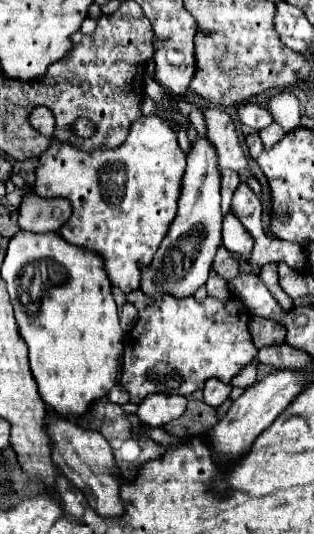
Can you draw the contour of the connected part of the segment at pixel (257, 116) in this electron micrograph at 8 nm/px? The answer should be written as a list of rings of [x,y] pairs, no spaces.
[[[246,104],[246,106],[238,106],[238,120],[254,130],[262,130],[266,126],[270,126],[274,120],[268,112],[264,112],[262,106],[254,106],[254,104]]]

